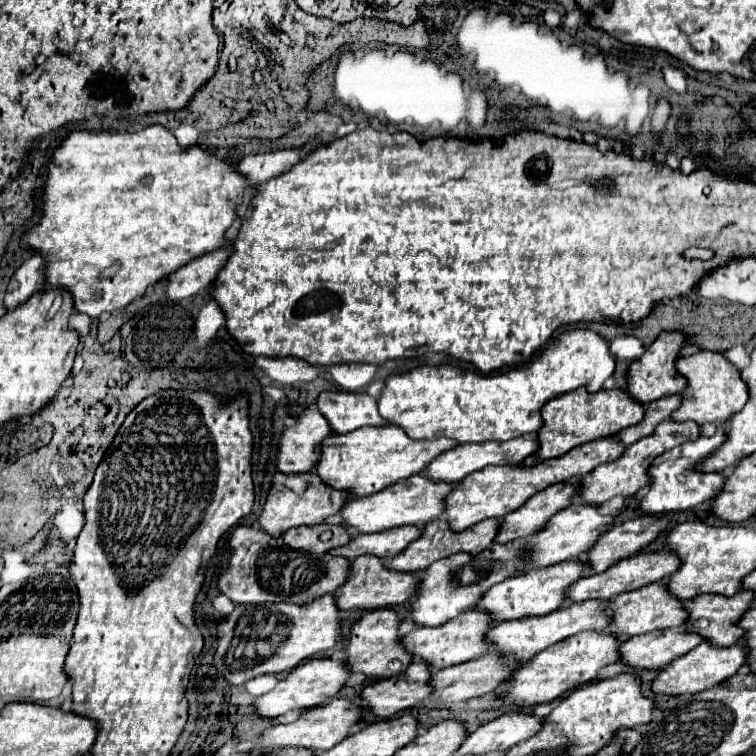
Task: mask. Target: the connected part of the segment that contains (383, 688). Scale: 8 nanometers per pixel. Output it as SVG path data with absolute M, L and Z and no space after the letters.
M382 678L368 684L362 690L364 706L368 706L380 718L392 718L406 708L412 708L432 696L430 678L428 682L408 682L402 678Z

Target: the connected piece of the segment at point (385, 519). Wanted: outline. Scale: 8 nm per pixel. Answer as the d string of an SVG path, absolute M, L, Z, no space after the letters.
M426 474L410 476L378 494L364 496L364 498L352 498L346 508L342 508L344 524L350 528L356 528L360 532L380 532L388 528L398 528L406 524L414 526L426 526L434 518L442 516L446 510L446 496L454 490L454 484L450 482L434 482Z

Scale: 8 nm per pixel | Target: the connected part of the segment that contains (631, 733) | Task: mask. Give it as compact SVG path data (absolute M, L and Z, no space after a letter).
M621 728L617 732L617 736L626 742L623 748L624 754L630 753L642 740L642 734L634 729Z

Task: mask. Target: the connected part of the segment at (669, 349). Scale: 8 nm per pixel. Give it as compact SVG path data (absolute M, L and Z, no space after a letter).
M672 330L672 332L662 332L656 342L646 350L646 354L632 362L632 366L628 368L630 372L630 380L628 380L628 388L630 388L630 394L642 402L642 404L648 404L652 400L658 400L658 398L664 398L664 396L672 396L672 394L682 394L684 388L686 388L686 378L682 374L678 374L676 370L676 360L680 356L680 352L684 350L684 346L688 344L688 338L684 332L678 332L678 330Z

